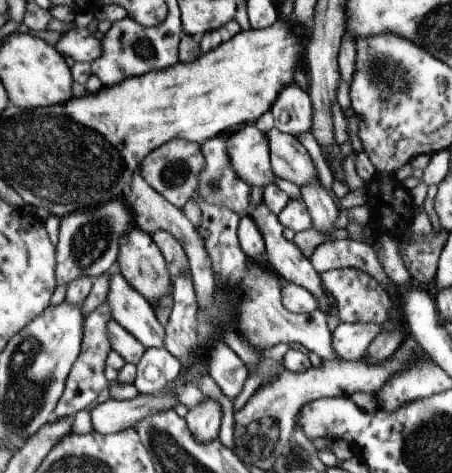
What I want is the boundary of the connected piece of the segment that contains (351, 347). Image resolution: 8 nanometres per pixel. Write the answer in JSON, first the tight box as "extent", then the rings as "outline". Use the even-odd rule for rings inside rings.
{"extent":[331,323,382,361],"outline":[[[339,323],[331,333],[334,354],[343,361],[360,361],[367,346],[382,329],[374,323]]]}

